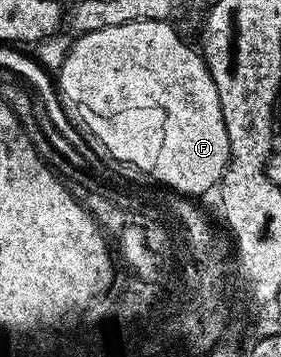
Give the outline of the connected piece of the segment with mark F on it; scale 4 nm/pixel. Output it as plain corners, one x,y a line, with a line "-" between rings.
168,20
159,21
135,21
132,24
114,26
108,29
99,29
94,33
78,36
71,44
71,49
66,55
62,67
57,73
57,86
62,104
65,105
67,116
79,123
90,133
92,138
98,140
104,147
104,152
116,162
133,165
140,174
149,175
159,182
160,186
168,190
188,197
200,197
199,195
211,192
222,182
224,170
227,168
231,157
229,149
229,137
225,130
225,121
221,112
220,97
217,87
213,83
212,75
208,71
207,63
202,54
187,45
178,33
171,27

